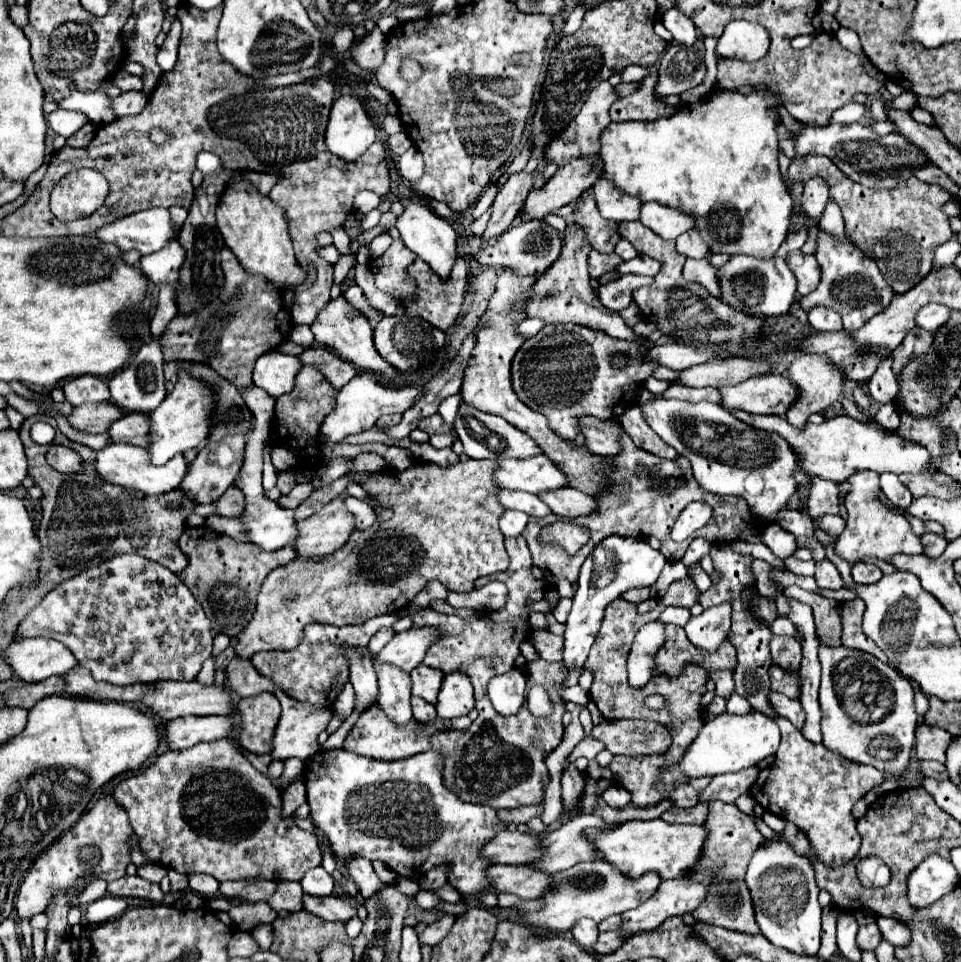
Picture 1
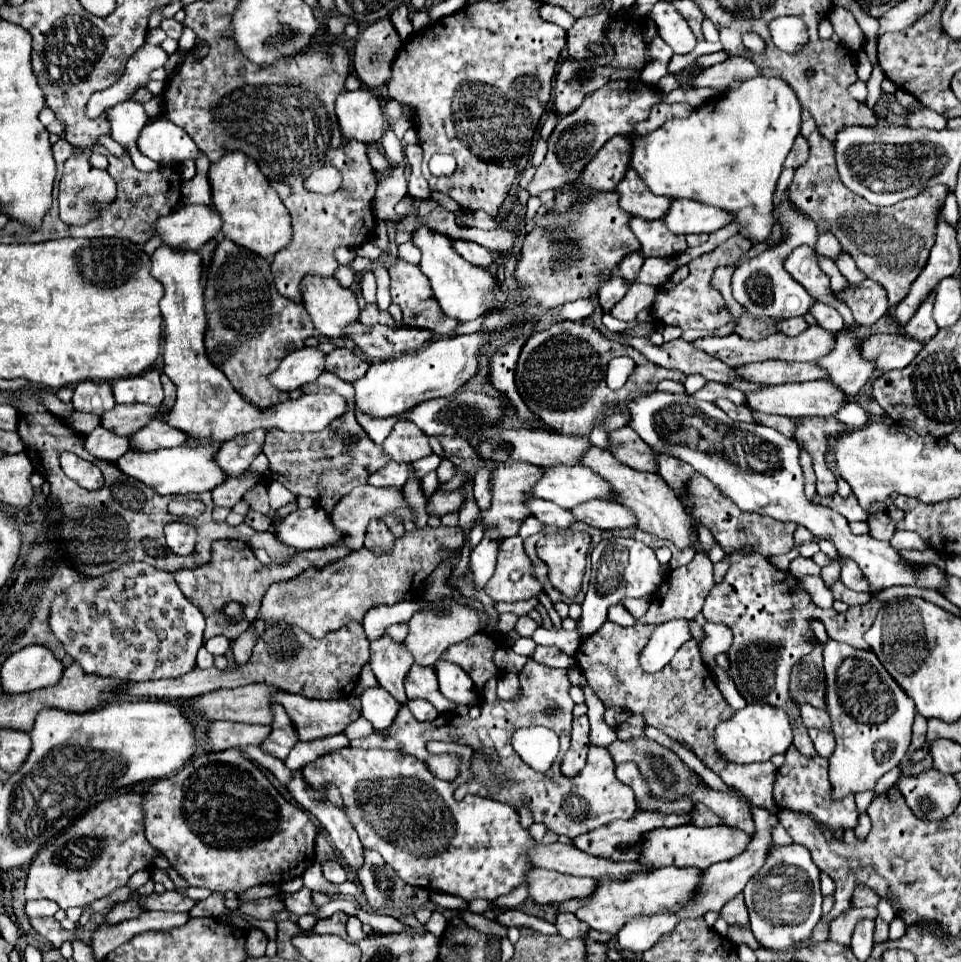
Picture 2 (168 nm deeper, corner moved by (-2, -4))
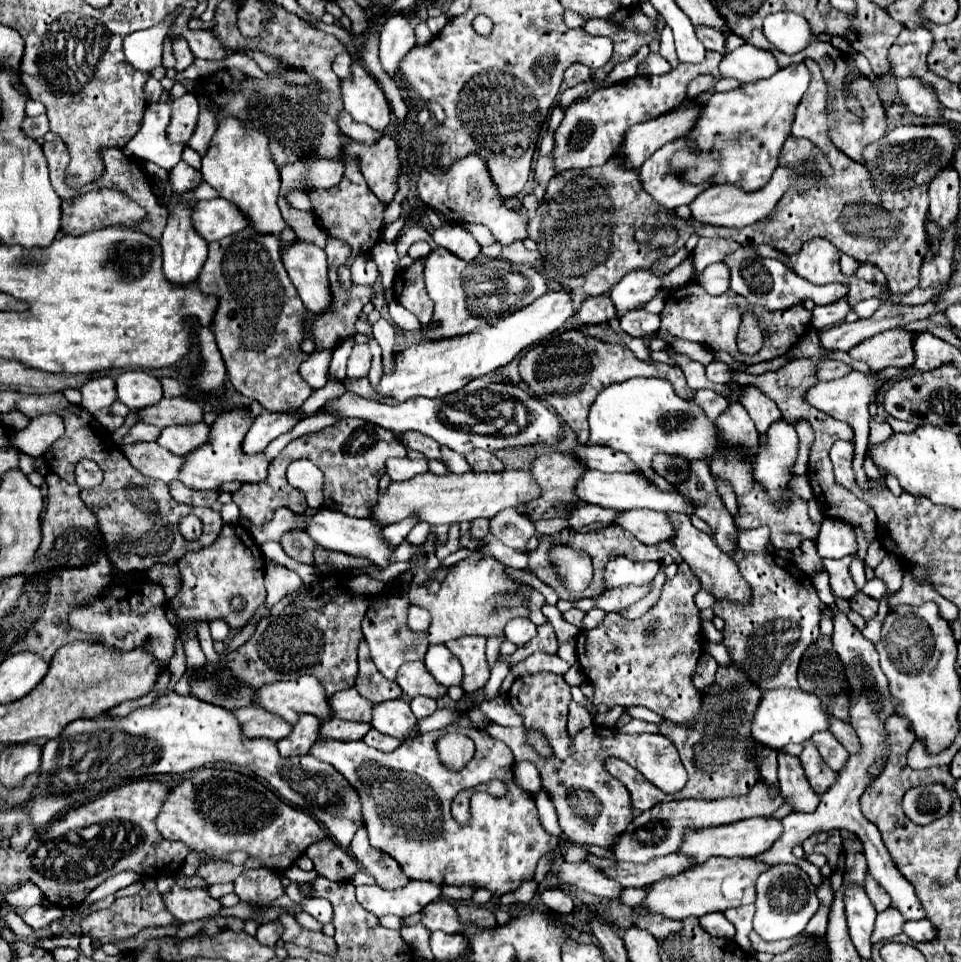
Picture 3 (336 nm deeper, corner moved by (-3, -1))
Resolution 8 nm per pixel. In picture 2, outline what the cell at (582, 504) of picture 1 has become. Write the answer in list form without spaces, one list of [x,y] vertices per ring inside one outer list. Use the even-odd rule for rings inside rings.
[[[589,501],[587,505],[579,505],[579,509],[573,509],[575,517],[591,527],[597,529],[629,529],[637,525],[635,513],[631,509],[625,509],[619,503],[611,501]]]

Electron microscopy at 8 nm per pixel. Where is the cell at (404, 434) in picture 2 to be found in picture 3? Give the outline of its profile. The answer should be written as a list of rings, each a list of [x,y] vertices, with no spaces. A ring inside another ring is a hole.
[[[408,430],[408,432],[402,432],[398,436],[398,440],[408,448],[408,450],[416,450],[416,452],[422,452],[424,456],[428,458],[436,458],[436,460],[442,460],[440,456],[440,444],[432,442],[432,438],[420,434],[420,432],[414,432],[414,430]]]

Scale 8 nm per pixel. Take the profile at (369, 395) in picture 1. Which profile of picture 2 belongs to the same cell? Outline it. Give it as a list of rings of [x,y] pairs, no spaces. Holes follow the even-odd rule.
[[[517,317],[503,321],[499,327],[481,327],[479,331],[471,335],[461,337],[445,337],[431,341],[425,349],[401,353],[387,361],[371,363],[367,375],[359,381],[355,381],[355,405],[363,409],[365,413],[371,413],[373,417],[393,417],[399,413],[405,413],[411,409],[411,405],[419,405],[427,399],[435,397],[447,397],[455,393],[461,385],[465,385],[471,377],[477,375],[479,369],[479,351],[481,347],[489,345],[495,339],[497,331],[509,331],[515,327],[523,327],[525,323],[531,323],[531,319]]]

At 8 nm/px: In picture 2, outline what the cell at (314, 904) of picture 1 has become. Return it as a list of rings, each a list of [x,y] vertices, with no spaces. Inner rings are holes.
[[[303,887],[301,891],[297,893],[291,893],[291,895],[281,895],[287,911],[295,913],[297,917],[305,915],[305,913],[315,913],[317,911],[317,905],[313,905],[311,901],[311,891],[307,887]]]

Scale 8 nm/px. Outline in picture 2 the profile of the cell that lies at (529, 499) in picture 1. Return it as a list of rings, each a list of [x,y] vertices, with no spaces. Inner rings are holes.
[[[533,499],[527,501],[527,507],[531,509],[531,513],[543,523],[543,525],[555,525],[559,529],[569,529],[577,519],[573,517],[571,509],[559,507],[551,501],[543,501],[543,499]]]

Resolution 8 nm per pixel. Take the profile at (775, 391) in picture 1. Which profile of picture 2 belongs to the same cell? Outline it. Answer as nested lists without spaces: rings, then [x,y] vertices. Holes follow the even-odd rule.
[[[807,381],[807,383],[785,383],[785,385],[767,385],[759,391],[747,393],[749,407],[761,413],[775,413],[787,417],[833,417],[837,411],[849,403],[849,397],[831,381]]]

